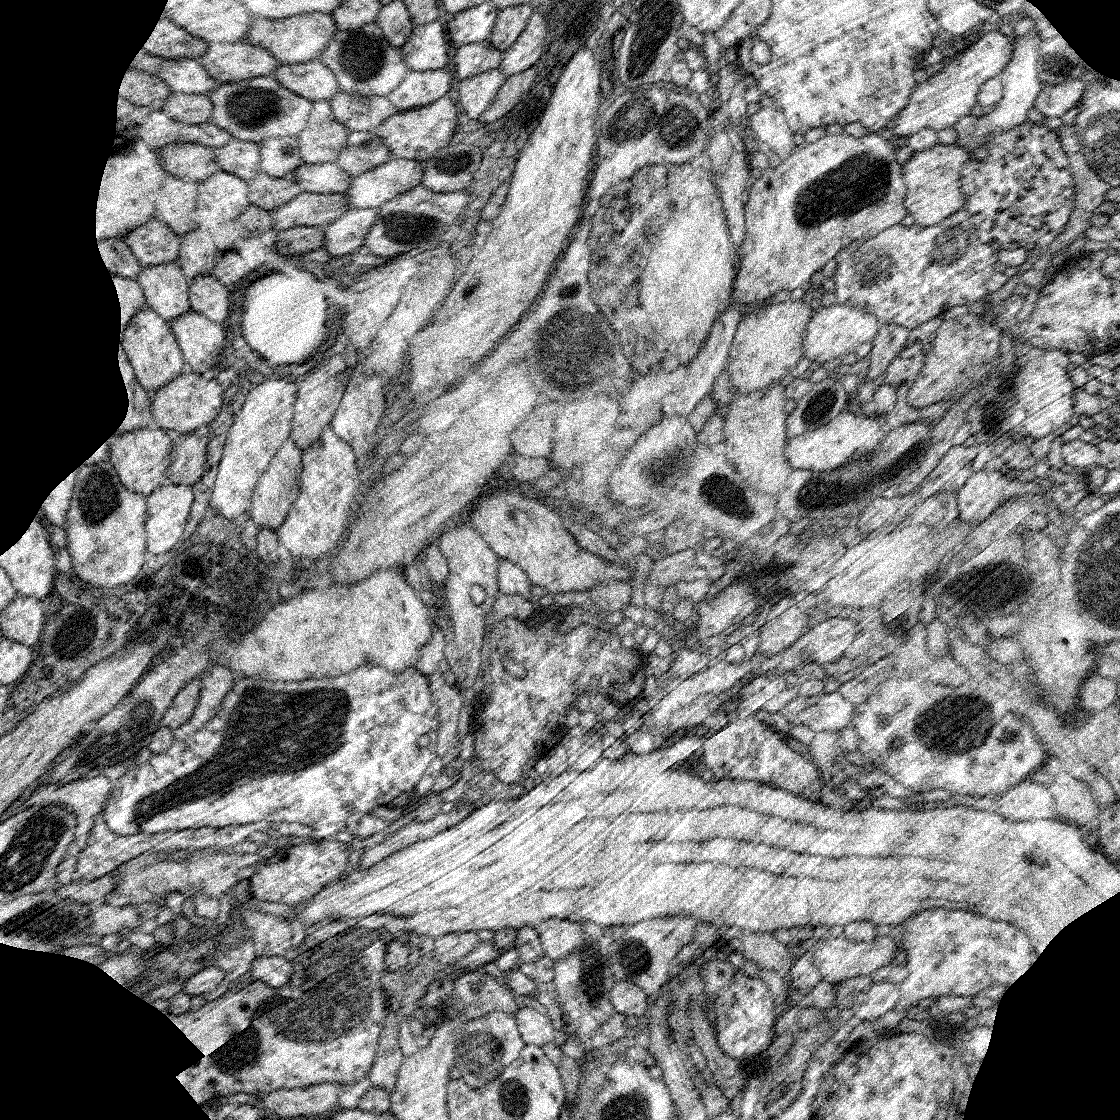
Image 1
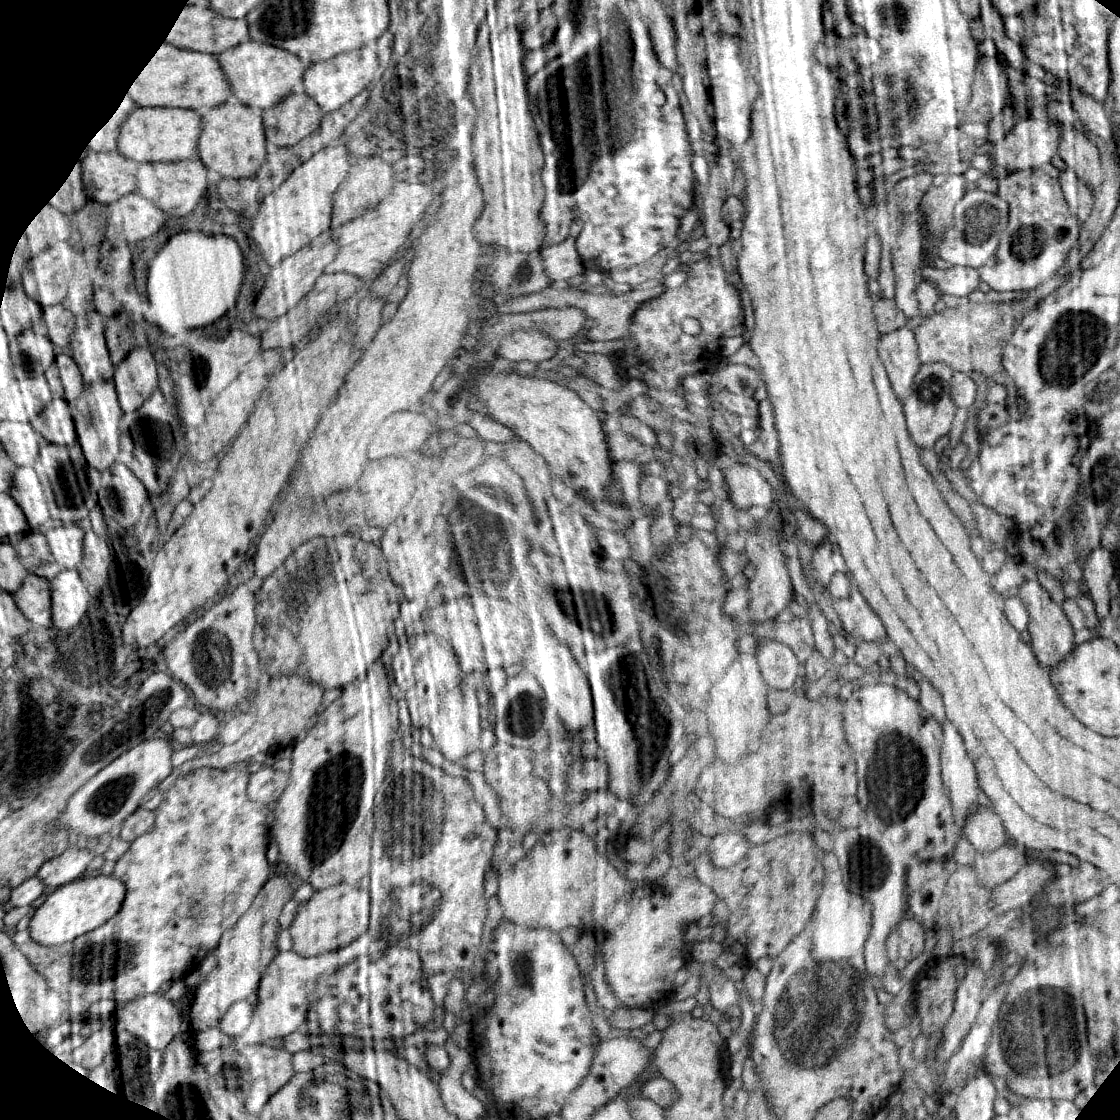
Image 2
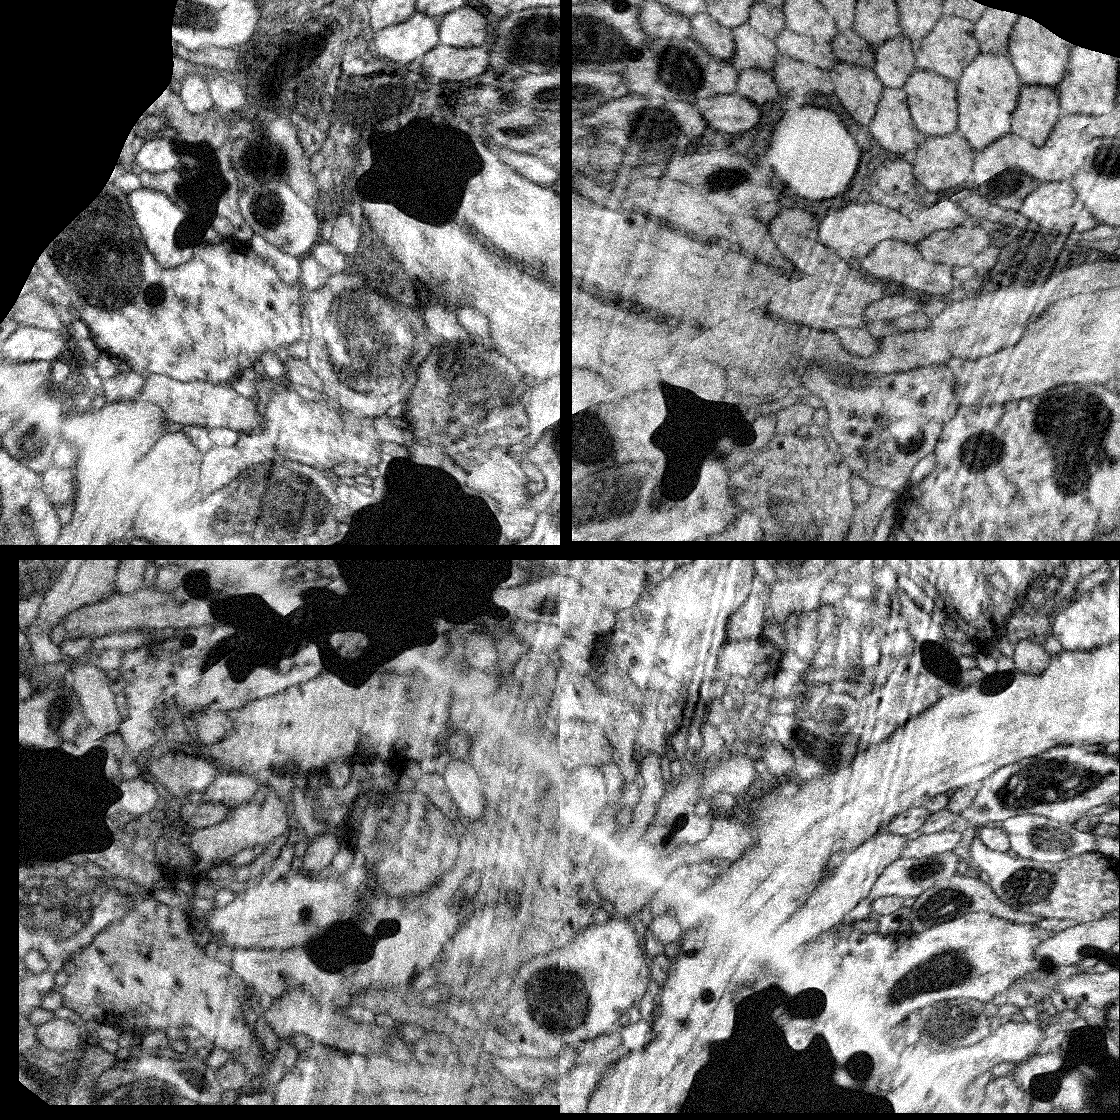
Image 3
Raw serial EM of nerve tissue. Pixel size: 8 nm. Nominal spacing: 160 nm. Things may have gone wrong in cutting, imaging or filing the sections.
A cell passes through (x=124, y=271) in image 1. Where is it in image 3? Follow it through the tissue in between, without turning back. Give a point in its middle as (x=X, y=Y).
(x=921, y=10)

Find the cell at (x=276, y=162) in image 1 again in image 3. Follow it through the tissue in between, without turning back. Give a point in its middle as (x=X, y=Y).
(x=728, y=4)

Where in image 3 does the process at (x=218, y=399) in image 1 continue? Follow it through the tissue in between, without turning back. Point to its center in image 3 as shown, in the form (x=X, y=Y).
(x=942, y=164)

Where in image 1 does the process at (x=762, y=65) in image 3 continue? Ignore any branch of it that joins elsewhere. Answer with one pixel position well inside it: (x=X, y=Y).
(x=318, y=209)

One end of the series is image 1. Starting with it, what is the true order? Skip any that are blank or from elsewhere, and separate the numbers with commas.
1, 2, 3

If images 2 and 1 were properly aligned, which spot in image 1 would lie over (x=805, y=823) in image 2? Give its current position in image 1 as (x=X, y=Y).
(x=947, y=626)

